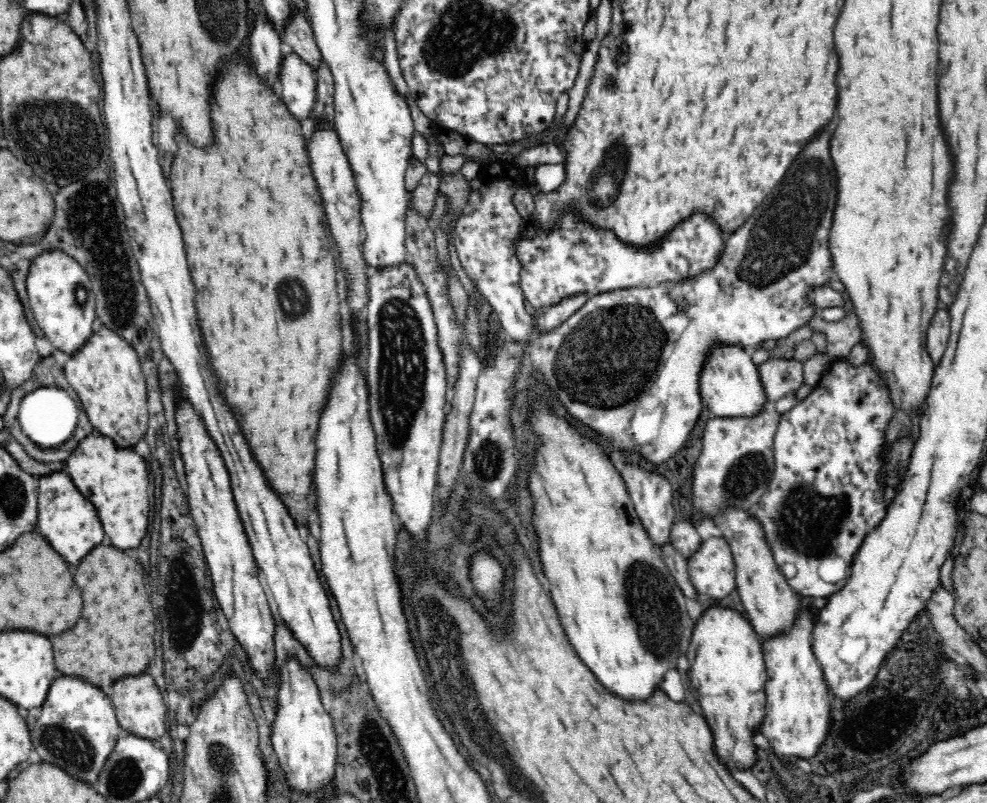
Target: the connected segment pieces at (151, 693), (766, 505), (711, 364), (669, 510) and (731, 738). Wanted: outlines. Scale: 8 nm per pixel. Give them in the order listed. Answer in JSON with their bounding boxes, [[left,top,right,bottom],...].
[[106,674,166,741],[755,358,894,599],[699,345,772,417],[620,460,676,544],[688,608,766,774]]

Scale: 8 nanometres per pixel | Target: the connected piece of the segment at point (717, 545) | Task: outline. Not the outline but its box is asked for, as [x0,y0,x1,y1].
[687,537,736,600]

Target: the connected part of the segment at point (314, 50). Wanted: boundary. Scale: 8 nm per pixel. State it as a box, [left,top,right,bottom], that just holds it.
[279,11,324,69]

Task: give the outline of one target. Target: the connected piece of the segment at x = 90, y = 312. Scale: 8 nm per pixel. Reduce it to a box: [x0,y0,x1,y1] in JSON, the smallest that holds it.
[26,250,96,354]

